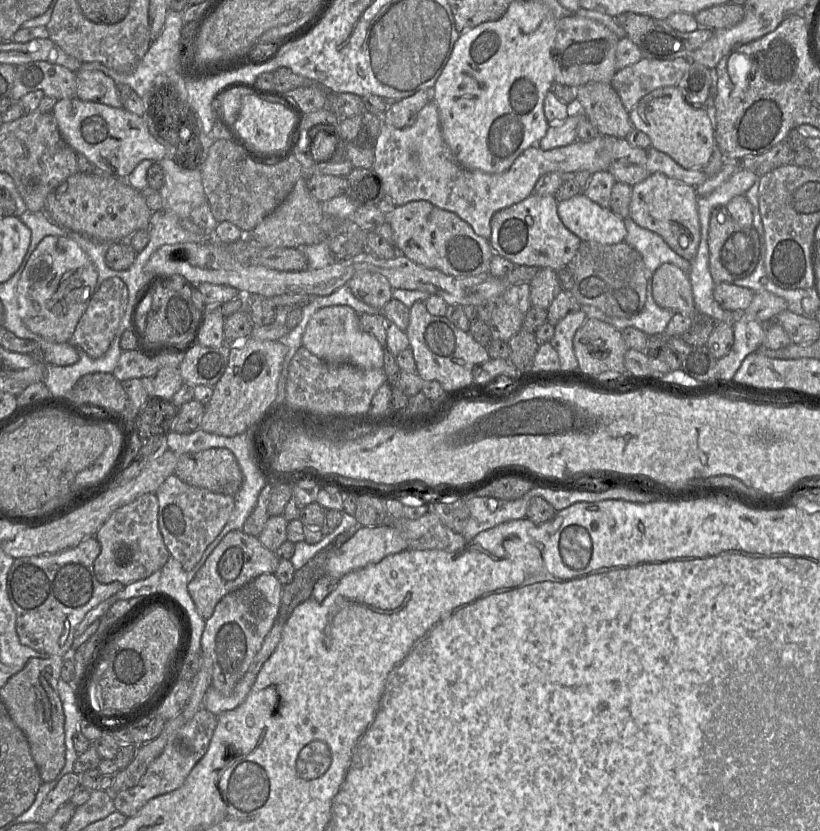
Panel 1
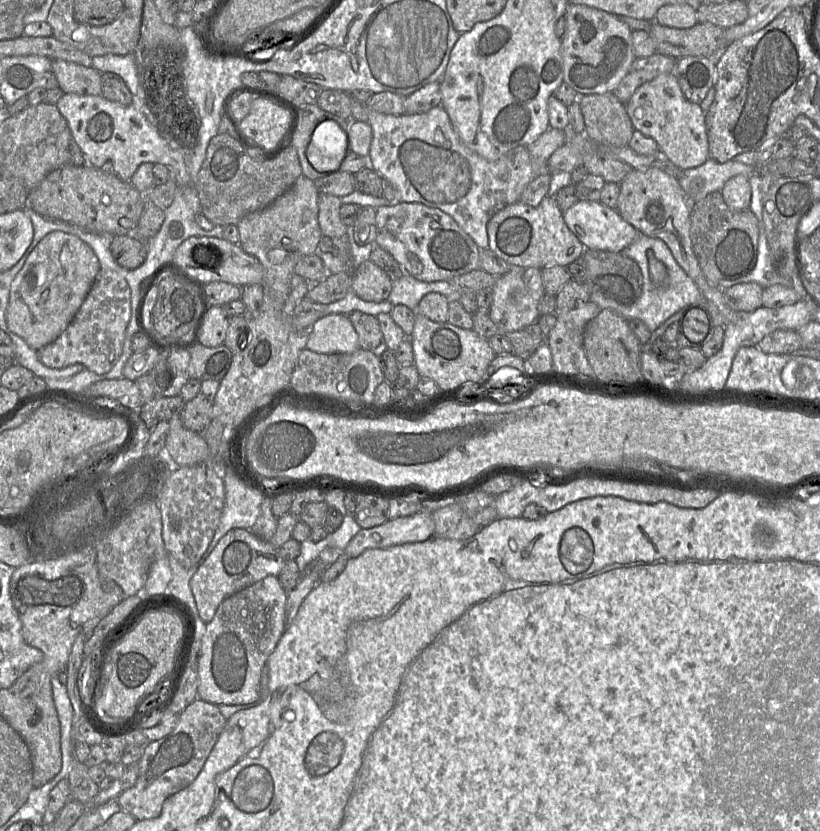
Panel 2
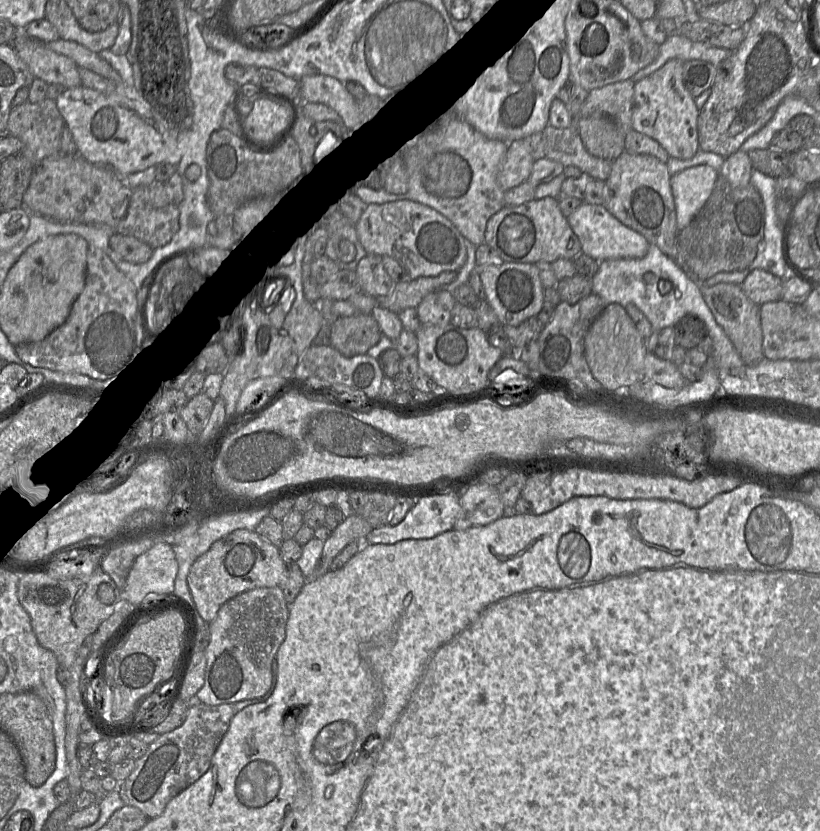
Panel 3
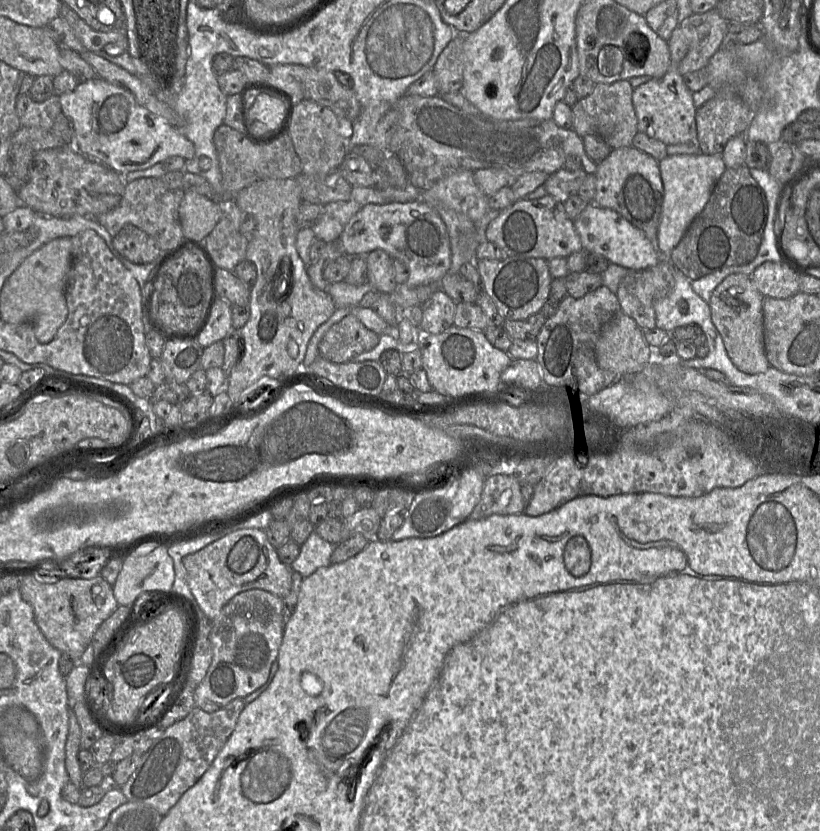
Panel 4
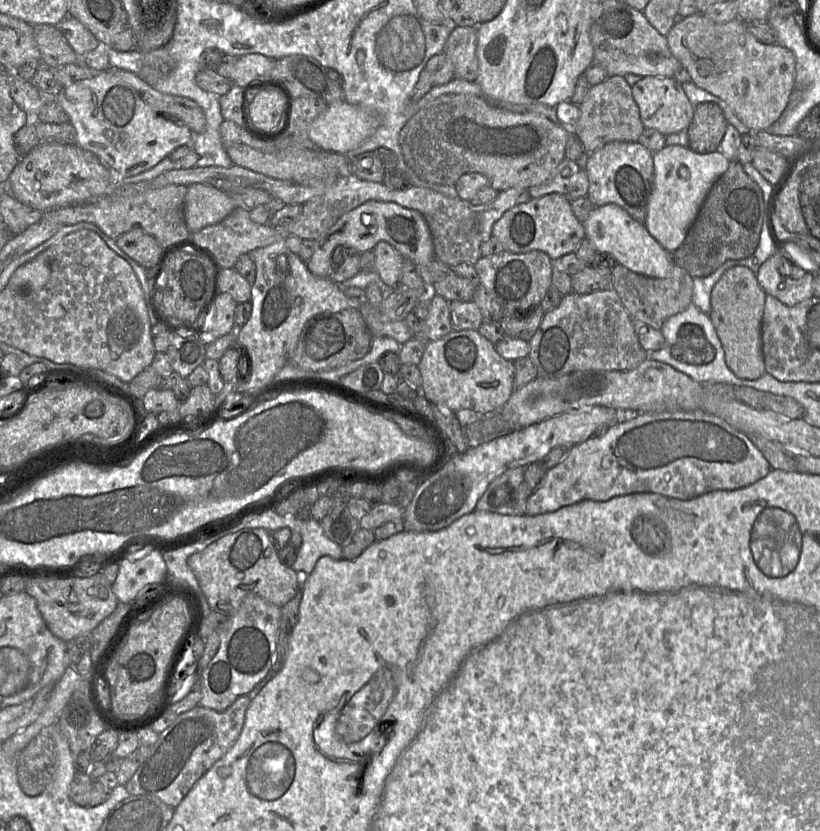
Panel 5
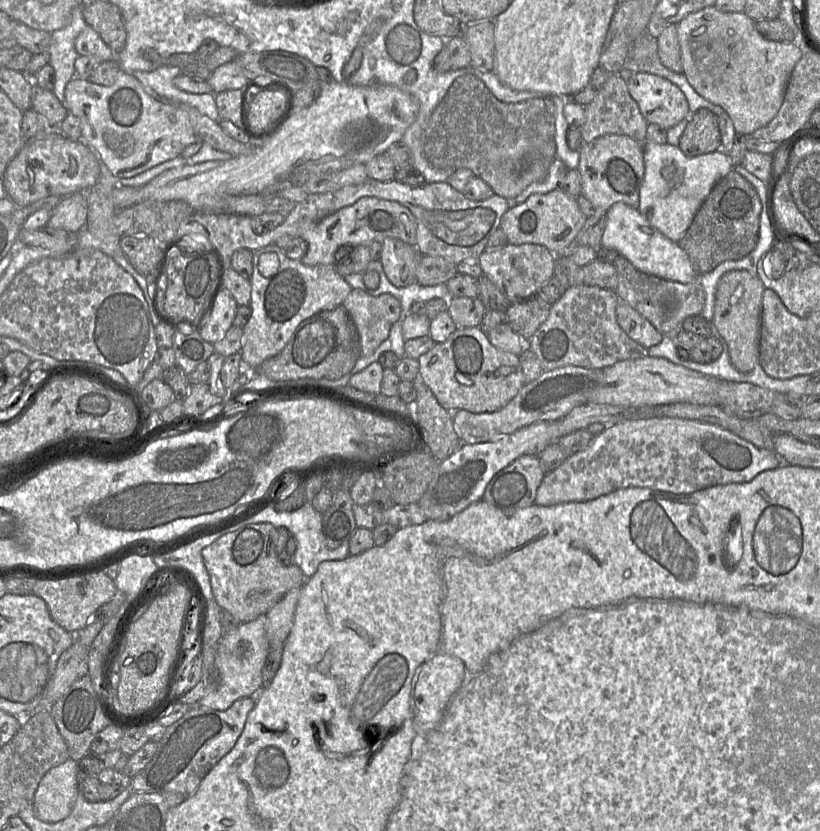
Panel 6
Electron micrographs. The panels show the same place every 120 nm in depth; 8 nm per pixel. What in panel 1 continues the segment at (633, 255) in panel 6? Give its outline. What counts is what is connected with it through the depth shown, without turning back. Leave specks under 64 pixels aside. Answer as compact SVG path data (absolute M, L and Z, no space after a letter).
M582 192L568 200L558 201L557 210L566 228L582 241L617 244L623 242L627 235L625 219Z

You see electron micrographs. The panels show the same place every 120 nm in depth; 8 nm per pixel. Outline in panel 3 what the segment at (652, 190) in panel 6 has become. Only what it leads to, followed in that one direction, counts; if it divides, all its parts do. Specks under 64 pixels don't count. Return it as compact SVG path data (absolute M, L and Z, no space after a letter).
M709 165L692 166L671 176L670 185L679 231L684 229L703 207L719 176L719 171Z

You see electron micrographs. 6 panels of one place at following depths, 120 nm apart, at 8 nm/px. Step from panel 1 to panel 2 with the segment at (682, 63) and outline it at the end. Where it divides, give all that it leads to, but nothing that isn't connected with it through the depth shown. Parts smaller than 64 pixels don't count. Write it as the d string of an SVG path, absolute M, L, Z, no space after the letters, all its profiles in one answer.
M654 53L651 56L636 58L628 73L612 92L618 100L626 104L642 84L664 73L674 73L678 59Z

